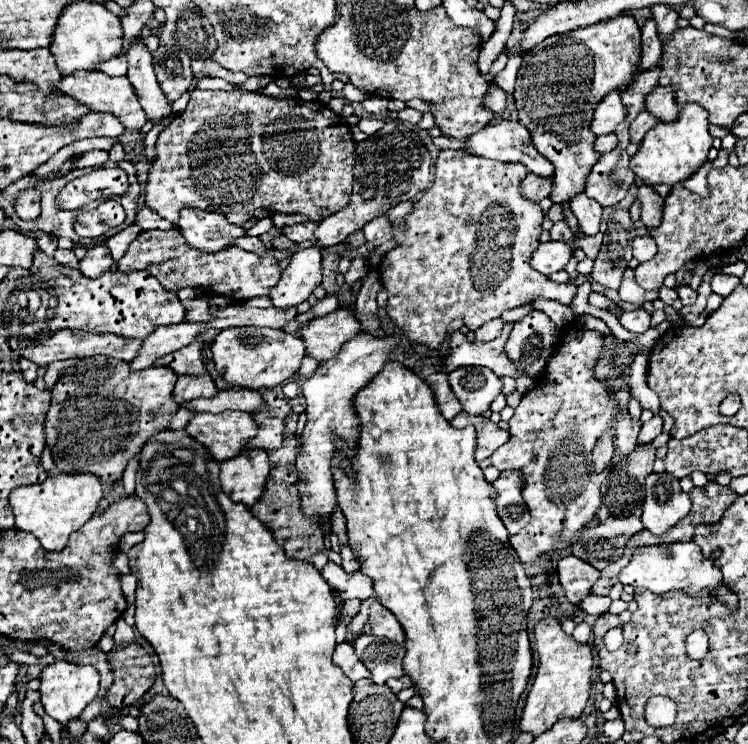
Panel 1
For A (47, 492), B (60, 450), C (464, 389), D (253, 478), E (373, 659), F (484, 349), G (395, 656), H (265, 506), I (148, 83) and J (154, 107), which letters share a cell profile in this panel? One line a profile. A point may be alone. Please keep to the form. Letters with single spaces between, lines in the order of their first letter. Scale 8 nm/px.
A
B
C
D
E G
F
H
I J

